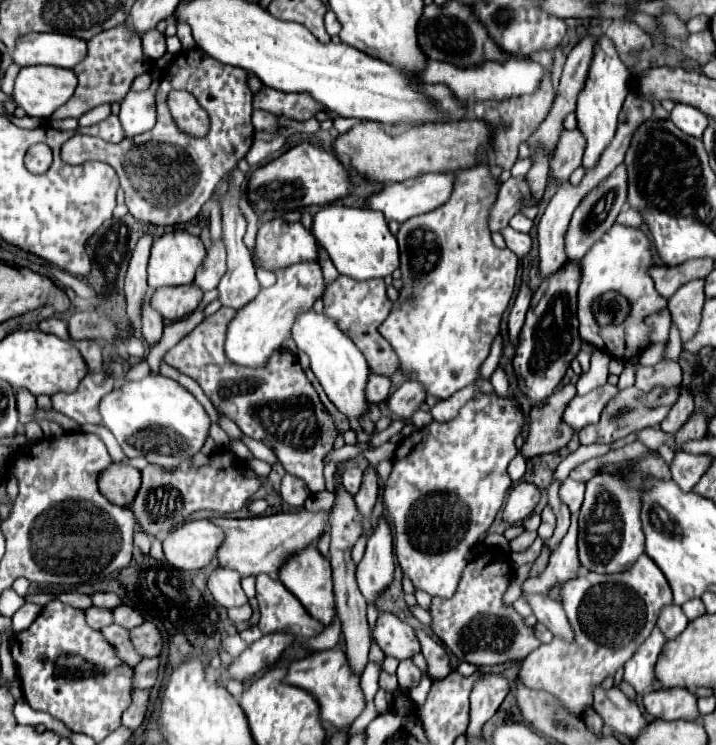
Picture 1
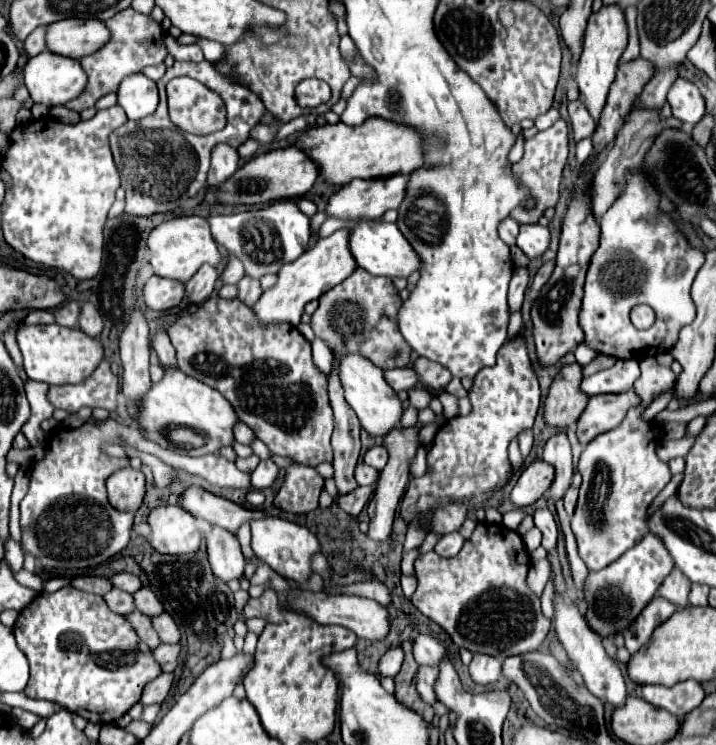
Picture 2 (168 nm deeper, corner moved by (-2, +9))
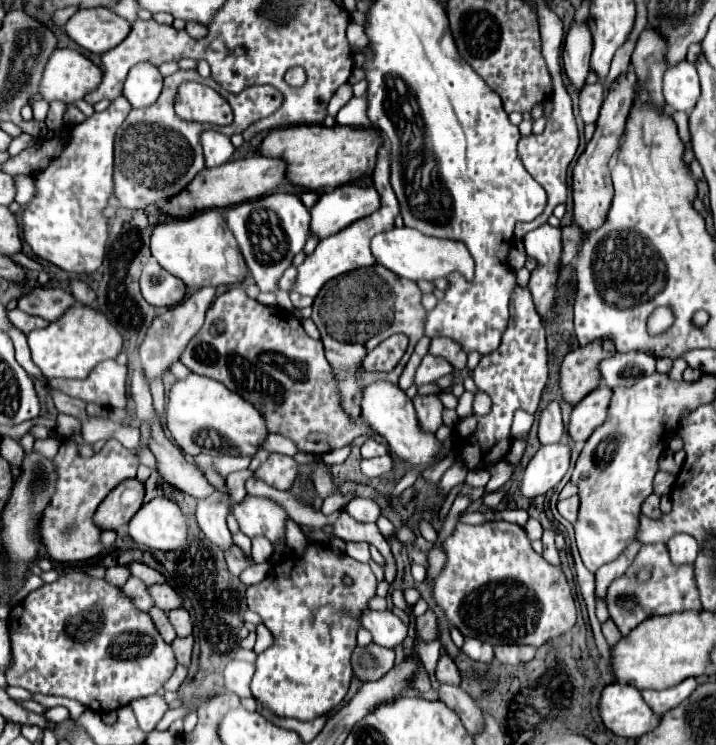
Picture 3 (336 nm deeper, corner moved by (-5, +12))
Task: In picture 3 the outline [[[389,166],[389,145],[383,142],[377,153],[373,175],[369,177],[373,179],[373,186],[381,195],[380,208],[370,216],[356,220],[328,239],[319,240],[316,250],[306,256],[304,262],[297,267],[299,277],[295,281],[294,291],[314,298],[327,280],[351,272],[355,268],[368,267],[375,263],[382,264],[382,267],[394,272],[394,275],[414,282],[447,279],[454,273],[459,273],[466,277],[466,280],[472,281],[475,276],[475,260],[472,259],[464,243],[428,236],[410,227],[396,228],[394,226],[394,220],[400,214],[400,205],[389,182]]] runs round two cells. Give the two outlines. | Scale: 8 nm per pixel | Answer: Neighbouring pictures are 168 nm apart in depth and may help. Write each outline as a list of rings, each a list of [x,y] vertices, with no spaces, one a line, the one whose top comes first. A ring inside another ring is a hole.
[[[383,142],[377,153],[377,163],[374,166],[373,175],[369,177],[373,179],[373,186],[377,189],[378,194],[381,195],[380,208],[376,212],[373,212],[373,214],[370,214],[370,216],[356,220],[356,222],[350,224],[350,226],[346,226],[346,228],[330,236],[328,239],[319,240],[318,246],[315,248],[316,250],[306,256],[304,262],[297,267],[299,277],[295,281],[294,291],[300,295],[314,298],[322,286],[326,284],[327,280],[351,272],[355,268],[368,267],[376,263],[375,256],[371,252],[371,240],[378,233],[394,229],[394,220],[400,214],[399,202],[389,182],[389,166],[389,145]]]
[[[398,227],[388,232],[378,233],[371,240],[371,252],[376,263],[388,268],[394,275],[417,282],[421,280],[433,281],[459,273],[472,281],[475,276],[475,260],[464,243],[457,240],[428,236],[410,227]]]

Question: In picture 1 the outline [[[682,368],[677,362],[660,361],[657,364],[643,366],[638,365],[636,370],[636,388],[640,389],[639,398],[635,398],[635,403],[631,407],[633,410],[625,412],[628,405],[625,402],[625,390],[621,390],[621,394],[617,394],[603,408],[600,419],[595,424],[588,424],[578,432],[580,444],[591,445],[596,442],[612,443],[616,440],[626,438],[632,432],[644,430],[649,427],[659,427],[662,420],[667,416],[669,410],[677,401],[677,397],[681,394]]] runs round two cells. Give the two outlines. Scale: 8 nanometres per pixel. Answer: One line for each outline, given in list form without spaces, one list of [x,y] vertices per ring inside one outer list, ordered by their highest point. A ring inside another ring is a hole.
[[[660,361],[657,364],[643,366],[638,365],[636,370],[636,388],[649,392],[654,388],[671,389],[681,388],[682,368],[677,362]]]
[[[674,387],[671,389],[654,388],[649,392],[639,392],[639,398],[635,398],[635,403],[631,407],[633,410],[625,412],[625,408],[628,405],[625,402],[625,390],[621,390],[621,394],[617,394],[613,399],[603,408],[600,414],[600,419],[595,424],[588,424],[584,426],[581,431],[578,432],[578,438],[580,444],[591,445],[596,442],[612,443],[616,440],[626,438],[628,434],[632,432],[644,430],[649,427],[659,427],[662,420],[667,416],[669,410],[673,406],[674,402],[677,401],[678,395],[681,394],[681,388]]]

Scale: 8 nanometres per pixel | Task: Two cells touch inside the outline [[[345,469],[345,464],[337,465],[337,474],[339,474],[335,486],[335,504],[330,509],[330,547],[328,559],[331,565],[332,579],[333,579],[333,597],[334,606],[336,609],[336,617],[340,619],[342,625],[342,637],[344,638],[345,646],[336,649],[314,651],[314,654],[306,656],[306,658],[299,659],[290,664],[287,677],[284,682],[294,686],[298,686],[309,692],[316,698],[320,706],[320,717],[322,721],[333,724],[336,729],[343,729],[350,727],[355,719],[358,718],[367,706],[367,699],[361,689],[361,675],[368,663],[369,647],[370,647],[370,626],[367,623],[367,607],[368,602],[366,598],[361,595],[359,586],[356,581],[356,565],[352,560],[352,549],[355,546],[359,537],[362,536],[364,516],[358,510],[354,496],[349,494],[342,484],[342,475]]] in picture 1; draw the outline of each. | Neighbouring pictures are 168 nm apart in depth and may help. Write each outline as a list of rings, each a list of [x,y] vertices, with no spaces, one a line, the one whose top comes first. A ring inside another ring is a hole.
[[[345,464],[337,465],[337,474],[339,474],[335,486],[335,504],[330,509],[330,547],[328,559],[331,565],[333,579],[333,597],[336,609],[336,617],[340,619],[342,625],[342,637],[344,638],[347,661],[350,668],[357,674],[362,674],[368,663],[370,647],[370,626],[367,623],[366,598],[361,595],[356,581],[356,565],[352,560],[352,549],[359,537],[362,536],[364,516],[358,510],[354,496],[349,494],[342,484],[342,475]]]
[[[339,647],[336,649],[314,651],[314,654],[294,661],[289,666],[284,682],[303,688],[306,692],[309,692],[310,695],[313,695],[317,703],[319,703],[322,721],[333,724],[336,729],[343,729],[350,727],[351,724],[355,722],[355,719],[365,711],[365,707],[367,706],[367,699],[361,689],[361,675],[362,674],[357,674],[350,668],[345,650]]]

